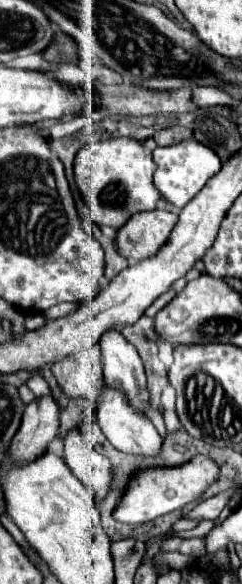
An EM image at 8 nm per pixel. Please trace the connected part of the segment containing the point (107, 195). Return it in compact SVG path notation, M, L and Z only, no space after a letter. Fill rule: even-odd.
M115 137L87 145L75 157L75 181L87 203L85 217L95 225L119 229L133 213L153 211L161 199L153 185L153 173L155 163L151 159L151 151L141 141Z

